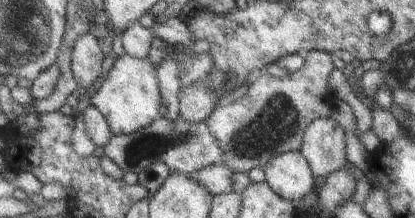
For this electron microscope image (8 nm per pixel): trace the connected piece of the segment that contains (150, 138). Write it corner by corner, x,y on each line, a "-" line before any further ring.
159,116
147,126
139,128
138,131
126,135
113,135
109,142
99,148
98,155
111,158
123,174
129,171
137,174
148,164
161,161
167,166
170,174
188,175
191,171
196,171
204,166
218,164
221,161
222,150
220,146
217,146
203,121
194,123
183,120
179,116
173,120

